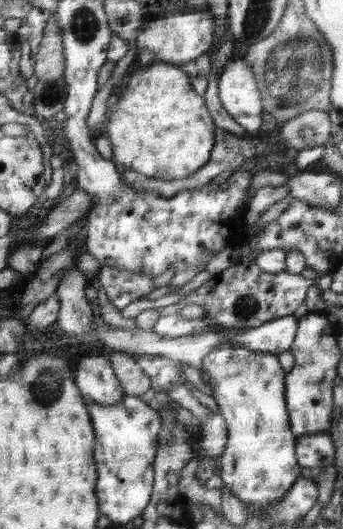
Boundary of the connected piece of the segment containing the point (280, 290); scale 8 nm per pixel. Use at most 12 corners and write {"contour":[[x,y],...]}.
{"contour":[[233,263],[161,316],[205,307],[218,325],[253,328],[305,303],[318,279]]}

